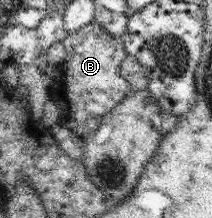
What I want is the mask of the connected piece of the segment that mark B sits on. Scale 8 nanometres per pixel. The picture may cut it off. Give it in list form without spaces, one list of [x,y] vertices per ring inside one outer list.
[[[98,21],[87,23],[79,31],[69,31],[62,42],[65,59],[53,71],[50,91],[62,110],[60,122],[84,138],[91,136],[102,117],[132,92],[120,71],[128,53],[121,38],[108,33]]]

